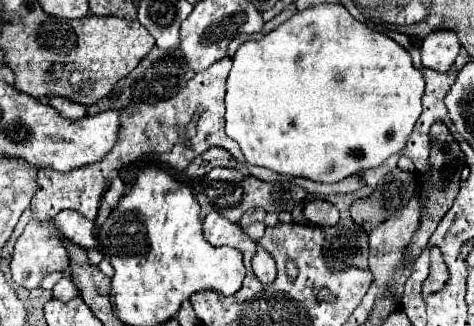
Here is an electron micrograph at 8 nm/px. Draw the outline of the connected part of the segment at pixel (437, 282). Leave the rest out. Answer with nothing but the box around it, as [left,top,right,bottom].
[423,249,449,299]

